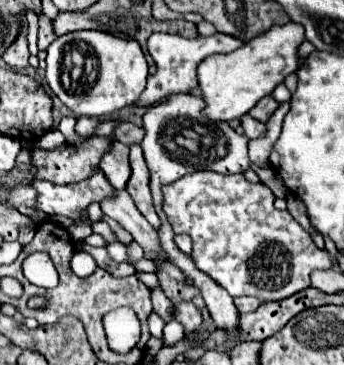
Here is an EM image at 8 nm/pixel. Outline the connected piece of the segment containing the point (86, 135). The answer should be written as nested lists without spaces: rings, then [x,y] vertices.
[[[78,117],[76,119],[76,133],[82,137],[82,139],[90,139],[96,135],[96,127],[100,125],[100,119],[98,117]]]

